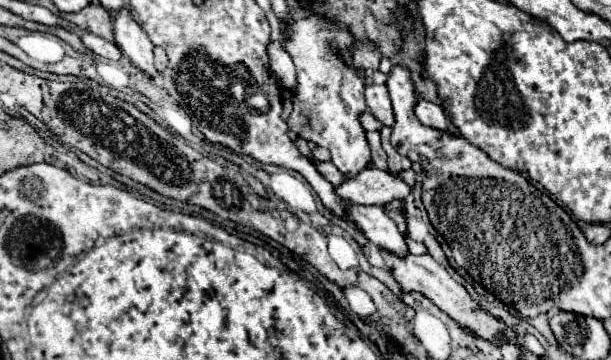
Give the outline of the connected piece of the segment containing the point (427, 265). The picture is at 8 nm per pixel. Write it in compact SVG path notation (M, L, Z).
M380 249L380 255L384 257L386 269L388 269L388 271L392 273L392 277L400 283L400 287L402 287L404 293L420 291L420 293L426 295L430 301L434 301L442 311L446 311L452 319L456 319L456 321L460 321L462 325L474 329L474 331L480 333L484 339L498 339L498 333L508 335L508 339L516 339L516 333L514 333L512 329L508 329L504 323L496 321L492 315L488 315L484 309L480 309L480 307L470 299L470 295L466 293L466 289L464 289L460 283L456 283L456 281L448 275L448 271L446 271L442 265L438 265L428 253L426 253L426 255L412 255L412 253L408 253L408 255L400 257L400 255L394 255L394 253L386 251L386 249Z

